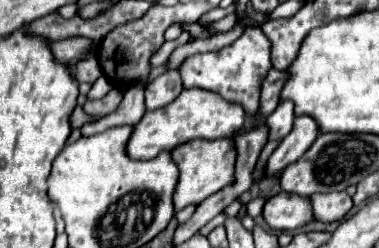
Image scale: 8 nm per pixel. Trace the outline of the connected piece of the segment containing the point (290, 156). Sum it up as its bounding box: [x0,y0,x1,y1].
[266,116,320,176]

